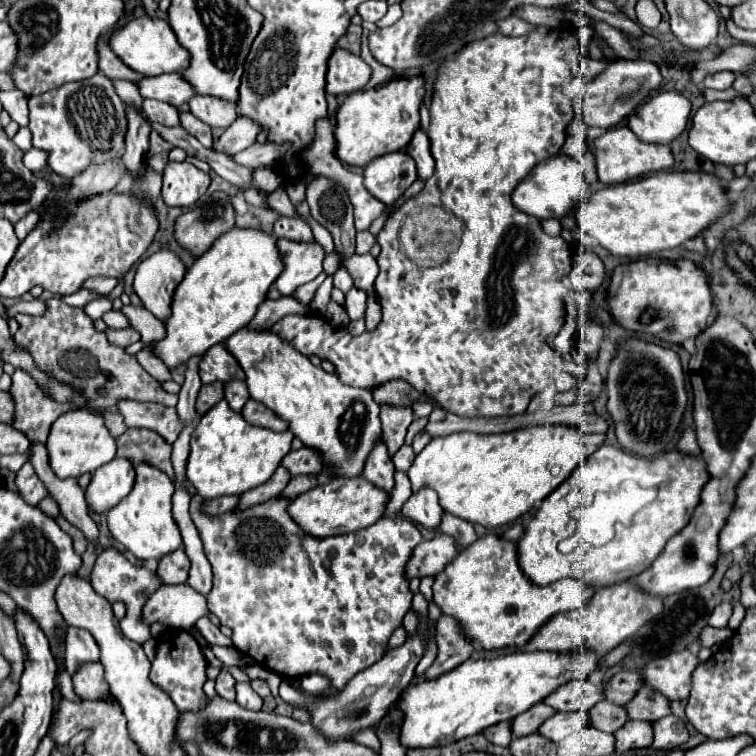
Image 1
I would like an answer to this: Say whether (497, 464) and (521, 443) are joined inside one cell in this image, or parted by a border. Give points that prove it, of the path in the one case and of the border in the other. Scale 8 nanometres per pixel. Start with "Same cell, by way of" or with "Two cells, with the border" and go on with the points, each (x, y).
Same cell, by way of (505, 450)

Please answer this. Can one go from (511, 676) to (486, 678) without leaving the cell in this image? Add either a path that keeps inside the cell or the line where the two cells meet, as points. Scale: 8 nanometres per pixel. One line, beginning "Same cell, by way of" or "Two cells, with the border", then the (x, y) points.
Same cell, by way of (513, 668)

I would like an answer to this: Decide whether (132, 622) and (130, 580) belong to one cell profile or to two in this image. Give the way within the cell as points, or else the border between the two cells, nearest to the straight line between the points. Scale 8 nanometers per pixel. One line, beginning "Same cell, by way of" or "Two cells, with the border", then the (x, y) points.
Same cell, by way of (134, 601)

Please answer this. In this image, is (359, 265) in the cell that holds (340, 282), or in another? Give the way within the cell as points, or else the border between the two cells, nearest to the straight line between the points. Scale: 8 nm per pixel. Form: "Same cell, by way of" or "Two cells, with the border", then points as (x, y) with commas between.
Two cells, with the border (341, 264), (343, 264), (346, 267), (346, 270), (348, 270), (350, 276), (352, 276), (355, 287)

